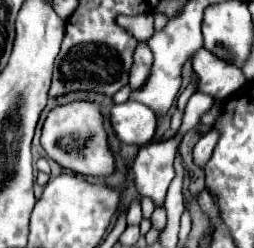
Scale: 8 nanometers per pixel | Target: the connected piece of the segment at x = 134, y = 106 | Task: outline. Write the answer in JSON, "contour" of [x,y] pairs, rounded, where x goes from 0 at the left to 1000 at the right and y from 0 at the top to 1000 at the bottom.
{"contour":[[[496,407],[480,423],[449,423],[433,488],[465,560],[504,585],[575,585],[614,552],[622,472],[567,415]]]}

